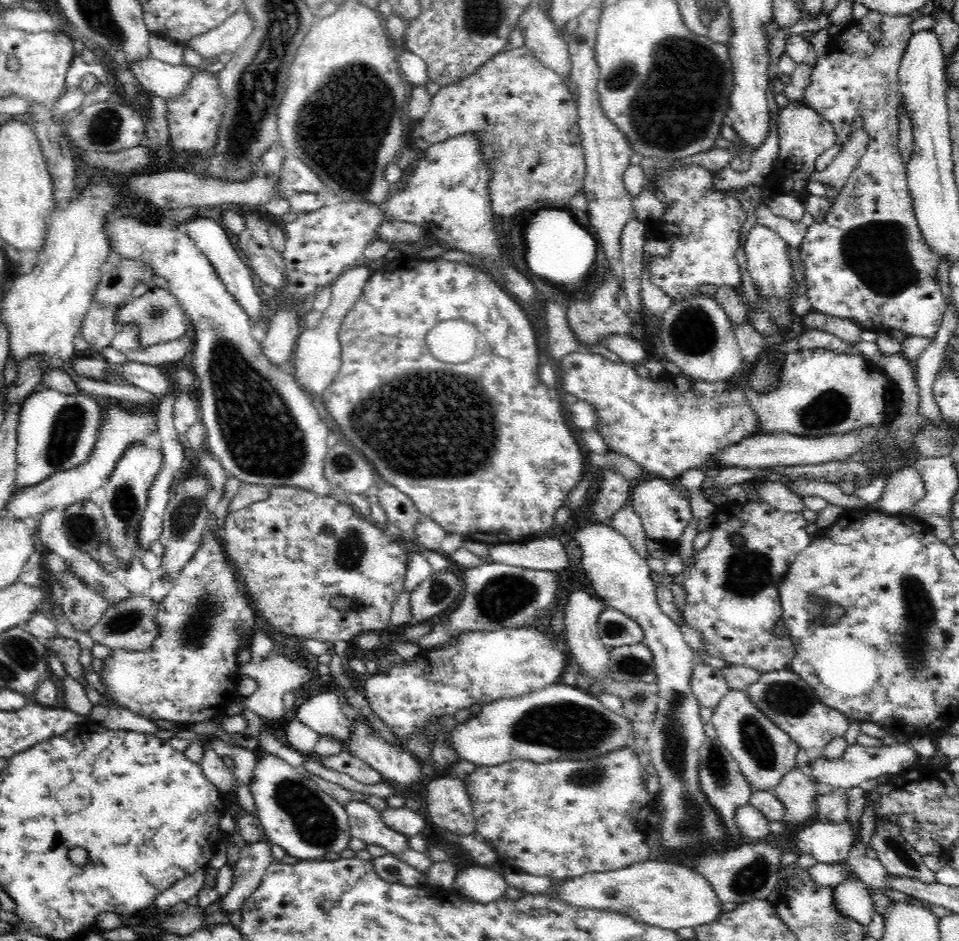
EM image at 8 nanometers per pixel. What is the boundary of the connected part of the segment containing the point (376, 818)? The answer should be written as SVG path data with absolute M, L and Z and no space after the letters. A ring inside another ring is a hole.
M353 800L345 804L351 826L351 836L367 844L381 845L393 855L406 851L408 837L385 825L380 812L365 803L364 800Z

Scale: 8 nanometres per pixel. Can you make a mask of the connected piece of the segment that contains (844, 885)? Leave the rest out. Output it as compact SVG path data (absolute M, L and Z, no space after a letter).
M842 881L833 887L834 903L840 914L853 918L862 925L868 925L874 916L873 895L860 881Z

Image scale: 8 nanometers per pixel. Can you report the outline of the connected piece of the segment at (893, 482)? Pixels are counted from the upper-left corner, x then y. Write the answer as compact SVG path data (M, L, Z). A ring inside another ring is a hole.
M912 465L904 466L889 474L880 500L869 503L868 509L890 515L908 515L914 505L924 498L924 492L924 482L920 474Z

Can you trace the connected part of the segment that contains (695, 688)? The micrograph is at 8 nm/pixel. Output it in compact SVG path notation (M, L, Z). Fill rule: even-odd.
M696 665L692 670L691 690L702 707L716 710L731 689L721 670Z

